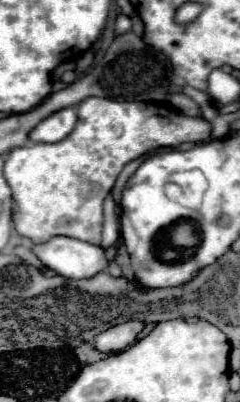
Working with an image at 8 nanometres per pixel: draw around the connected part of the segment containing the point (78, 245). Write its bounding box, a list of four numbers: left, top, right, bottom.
[32,237,108,279]

